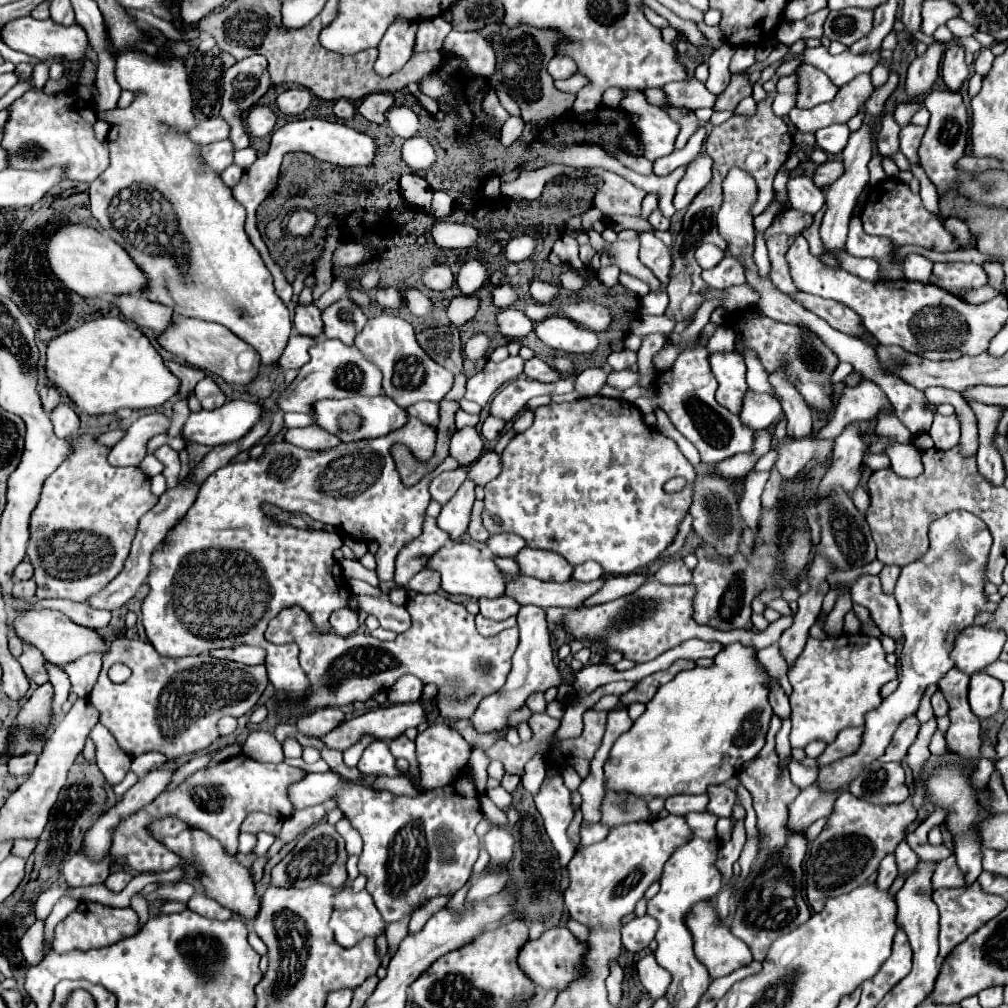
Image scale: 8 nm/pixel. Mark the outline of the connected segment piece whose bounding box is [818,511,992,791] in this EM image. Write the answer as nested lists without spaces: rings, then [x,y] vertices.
[[[952,511],[940,519],[936,519],[930,525],[930,549],[924,557],[920,557],[918,561],[910,563],[901,569],[894,589],[894,597],[898,601],[900,607],[900,621],[902,621],[902,633],[904,633],[904,647],[900,653],[900,685],[898,689],[886,697],[878,709],[870,711],[866,715],[866,731],[864,731],[864,743],[860,745],[860,749],[852,755],[852,757],[844,757],[842,761],[834,761],[828,767],[820,767],[818,773],[818,781],[824,789],[838,789],[838,787],[848,787],[848,783],[868,765],[872,763],[876,757],[880,757],[884,753],[884,749],[888,747],[894,731],[900,727],[900,723],[912,715],[916,715],[918,707],[920,707],[920,699],[924,695],[924,691],[938,683],[952,667],[954,667],[954,659],[952,659],[952,649],[954,649],[954,641],[948,641],[948,635],[958,635],[964,627],[972,625],[974,617],[978,613],[984,611],[984,605],[988,603],[988,595],[984,591],[986,585],[986,565],[988,565],[988,553],[990,553],[990,545],[992,545],[992,537],[988,527],[984,525],[984,521],[980,521],[976,515],[968,513],[968,511]]]

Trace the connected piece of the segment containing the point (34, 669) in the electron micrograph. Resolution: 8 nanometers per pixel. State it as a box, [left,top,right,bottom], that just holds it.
[18,647,48,685]

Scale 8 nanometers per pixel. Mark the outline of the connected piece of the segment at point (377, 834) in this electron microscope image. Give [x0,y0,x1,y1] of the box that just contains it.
[288,773,482,923]

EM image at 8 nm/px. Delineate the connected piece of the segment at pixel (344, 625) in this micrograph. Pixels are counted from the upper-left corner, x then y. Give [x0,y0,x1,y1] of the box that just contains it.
[330,607,358,635]

